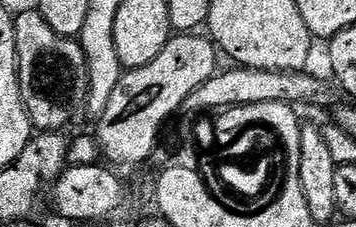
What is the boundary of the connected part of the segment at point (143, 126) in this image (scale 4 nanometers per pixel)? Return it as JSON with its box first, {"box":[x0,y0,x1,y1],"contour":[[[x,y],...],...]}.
{"box":[97,34,216,165],"contour":[[[203,34],[172,35],[166,46],[163,47],[163,53],[157,58],[153,58],[153,62],[140,68],[124,71],[123,77],[117,82],[117,90],[113,90],[113,95],[109,98],[109,106],[105,106],[105,110],[97,118],[99,151],[106,159],[108,156],[112,160],[112,162],[110,161],[112,165],[139,164],[142,160],[149,159],[155,152],[155,143],[159,140],[159,131],[162,130],[163,123],[171,115],[176,115],[185,100],[216,74],[216,45],[206,35],[203,35],[204,37],[199,35]]]}

